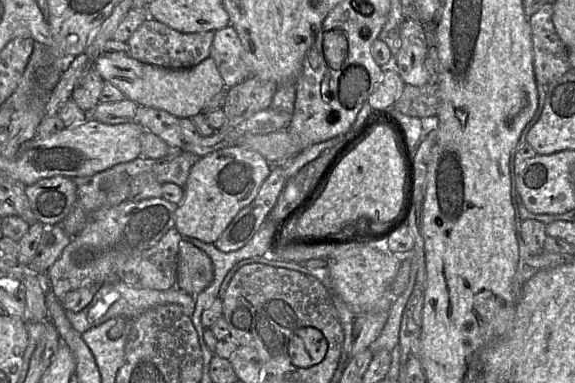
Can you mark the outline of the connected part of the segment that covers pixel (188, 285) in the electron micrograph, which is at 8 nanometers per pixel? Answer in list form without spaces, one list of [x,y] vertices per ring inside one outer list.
[[[184,238],[179,243],[177,258],[177,288],[196,296],[213,281],[214,270],[210,257]]]

